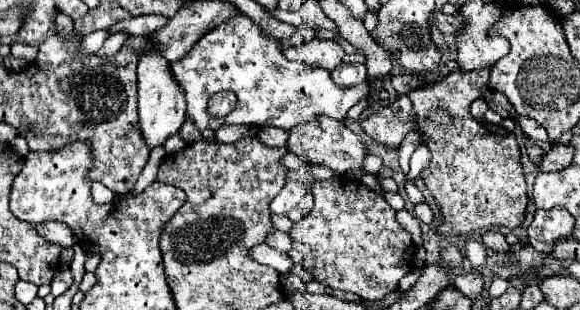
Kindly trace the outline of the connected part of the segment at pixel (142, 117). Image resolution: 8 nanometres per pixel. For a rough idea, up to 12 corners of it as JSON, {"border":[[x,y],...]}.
{"border":[[155,44],[137,60],[139,126],[149,148],[185,120],[183,88]]}

